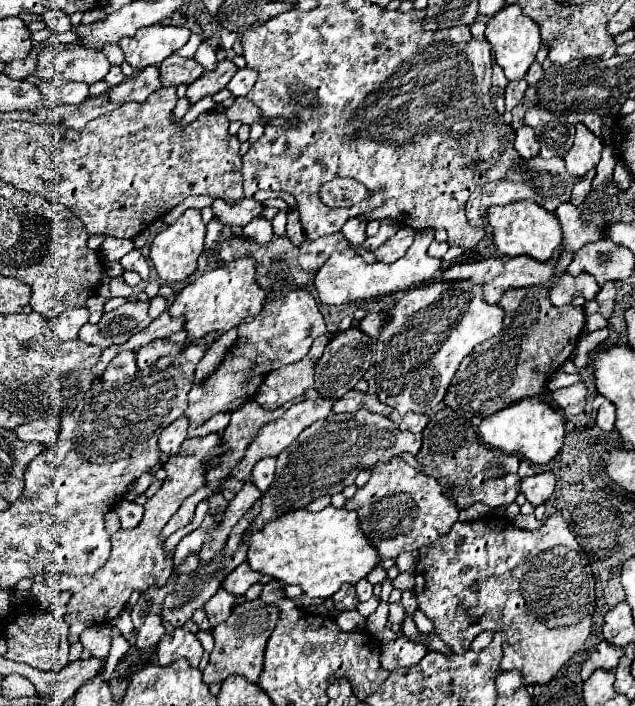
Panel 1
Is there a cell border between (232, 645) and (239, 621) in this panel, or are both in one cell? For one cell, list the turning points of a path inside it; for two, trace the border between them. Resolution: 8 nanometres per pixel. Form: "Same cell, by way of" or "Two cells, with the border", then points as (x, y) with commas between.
Same cell, by way of (231, 633)

